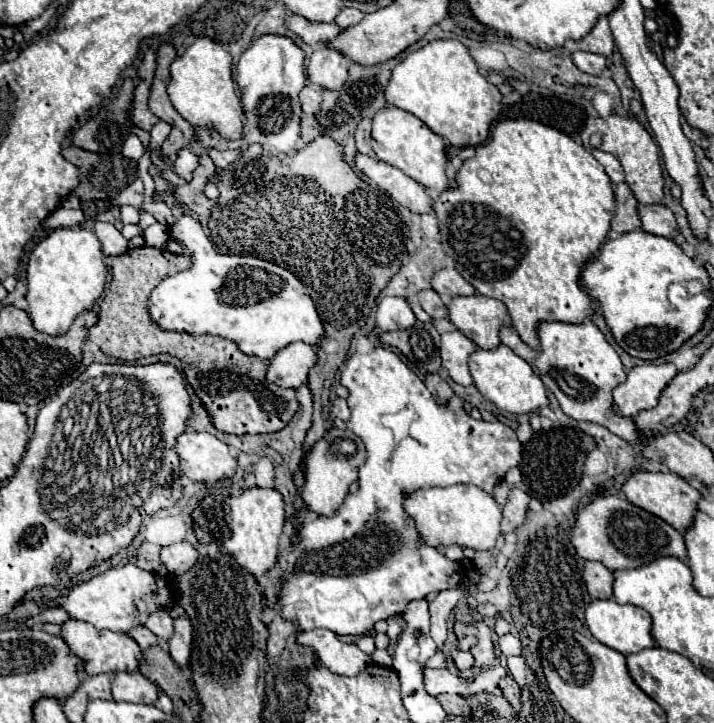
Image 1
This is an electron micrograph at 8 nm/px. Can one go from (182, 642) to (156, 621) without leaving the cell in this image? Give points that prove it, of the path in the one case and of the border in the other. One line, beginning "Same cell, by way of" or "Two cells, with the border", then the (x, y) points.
Two cells, with the border (166, 644), (172, 638), (173, 632), (175, 631), (175, 620)

